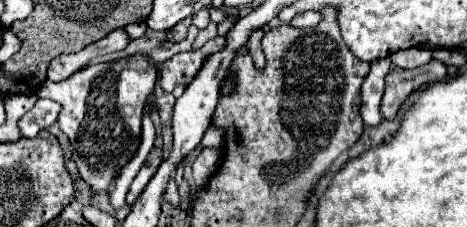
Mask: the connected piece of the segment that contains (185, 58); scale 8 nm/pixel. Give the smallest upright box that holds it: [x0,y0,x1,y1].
[159,36,225,93]

